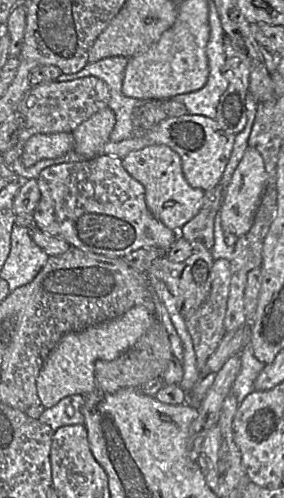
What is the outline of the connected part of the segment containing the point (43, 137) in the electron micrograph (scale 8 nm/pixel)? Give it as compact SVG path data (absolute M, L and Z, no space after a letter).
M72 133L35 134L23 143L21 162L30 167L43 159L58 158L74 148Z

